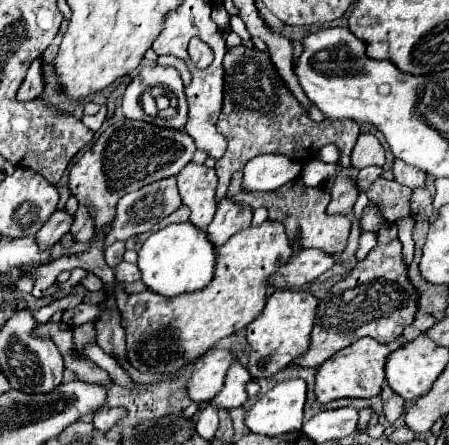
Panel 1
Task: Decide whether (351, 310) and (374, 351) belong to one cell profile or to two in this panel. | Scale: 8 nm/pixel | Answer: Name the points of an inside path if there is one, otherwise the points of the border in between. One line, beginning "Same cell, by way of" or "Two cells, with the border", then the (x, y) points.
Two cells, with the border (349, 346), (353, 341), (358, 341), (360, 338), (363, 337), (373, 338), (376, 342), (380, 342), (380, 344), (391, 344), (392, 342)

